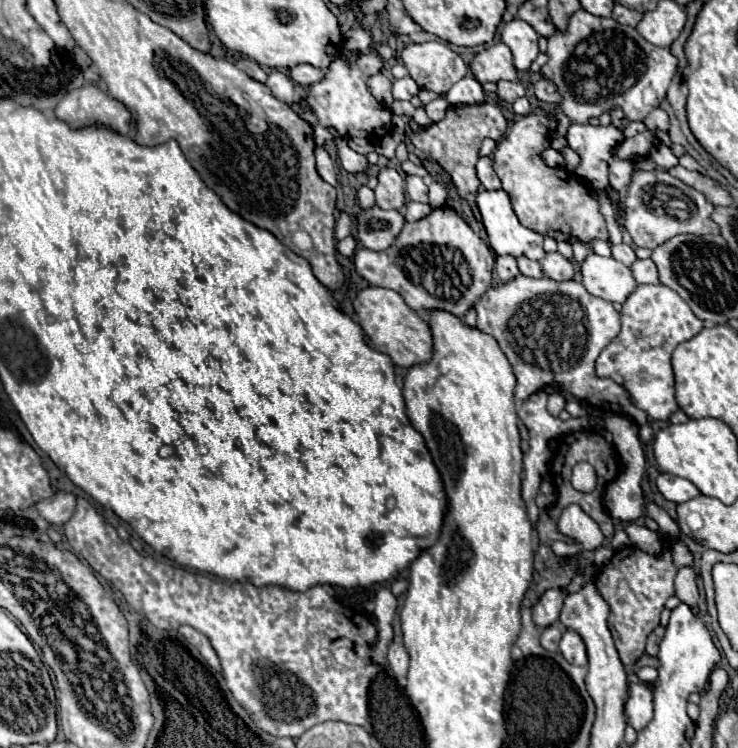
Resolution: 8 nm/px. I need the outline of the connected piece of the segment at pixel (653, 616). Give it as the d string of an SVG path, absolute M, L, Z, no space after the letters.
M666 539L662 555L648 555L638 547L616 551L610 565L602 567L596 575L596 585L610 605L608 625L624 665L632 665L644 653L648 635L660 625L660 613L670 595L674 595L674 575L694 563L690 549L680 539Z

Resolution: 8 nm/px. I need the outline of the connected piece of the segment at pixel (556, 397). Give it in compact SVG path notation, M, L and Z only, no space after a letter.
M552 393L552 395L548 397L548 411L550 411L554 417L564 409L564 405L566 405L566 399L564 399L560 393Z

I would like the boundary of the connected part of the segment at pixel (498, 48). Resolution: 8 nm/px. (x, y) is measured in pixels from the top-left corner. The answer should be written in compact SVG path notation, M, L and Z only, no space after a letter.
M496 43L484 51L480 51L472 61L470 61L470 71L472 75L480 81L518 81L518 71L512 63L512 53L504 43Z

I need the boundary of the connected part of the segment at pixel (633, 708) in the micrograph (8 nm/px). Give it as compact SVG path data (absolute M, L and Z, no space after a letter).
M630 683L628 699L624 705L624 715L628 725L632 725L638 731L652 719L652 713L654 713L652 693L638 683Z

